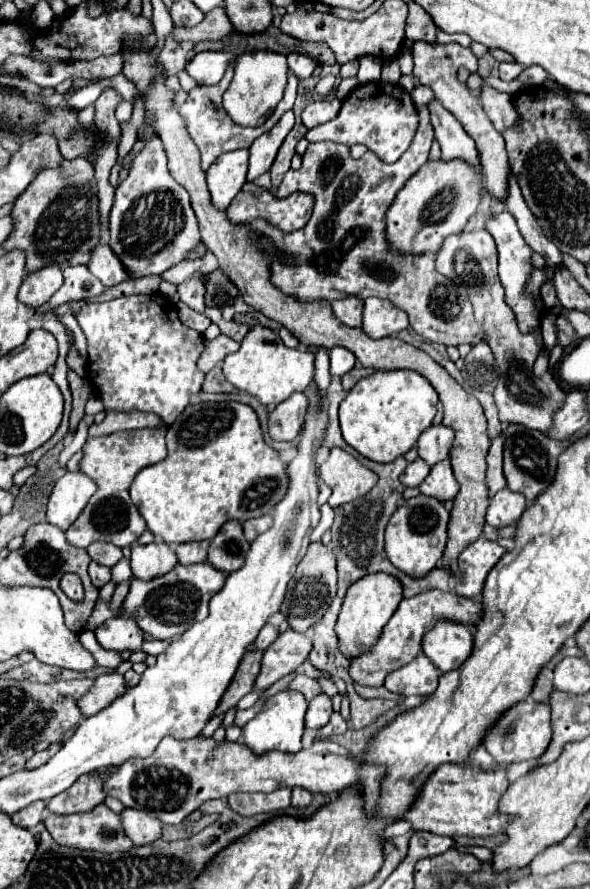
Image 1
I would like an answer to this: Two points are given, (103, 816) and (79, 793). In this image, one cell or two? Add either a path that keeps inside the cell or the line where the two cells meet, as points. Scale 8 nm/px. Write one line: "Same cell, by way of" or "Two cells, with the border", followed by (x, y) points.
Two cells, with the border (48, 812), (59, 815), (90, 813), (92, 810), (94, 810), (94, 808), (96, 808), (96, 806), (99, 806), (100, 804), (104, 803)

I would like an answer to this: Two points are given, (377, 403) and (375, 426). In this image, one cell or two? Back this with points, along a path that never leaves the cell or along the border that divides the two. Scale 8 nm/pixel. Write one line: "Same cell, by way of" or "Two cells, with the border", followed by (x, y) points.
Same cell, by way of (374, 415)

